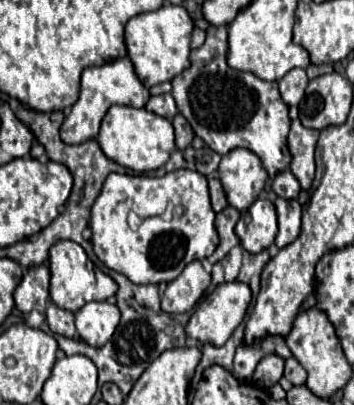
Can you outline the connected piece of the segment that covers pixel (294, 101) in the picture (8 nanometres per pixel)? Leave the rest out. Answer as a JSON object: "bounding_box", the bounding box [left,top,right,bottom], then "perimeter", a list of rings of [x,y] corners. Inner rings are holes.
{"bounding_box":[279,68,307,106],"perimeter":[[[295,68],[291,72],[287,72],[281,80],[279,80],[279,92],[281,98],[285,100],[285,104],[289,106],[297,106],[305,94],[307,88],[307,74],[301,68]]]}

